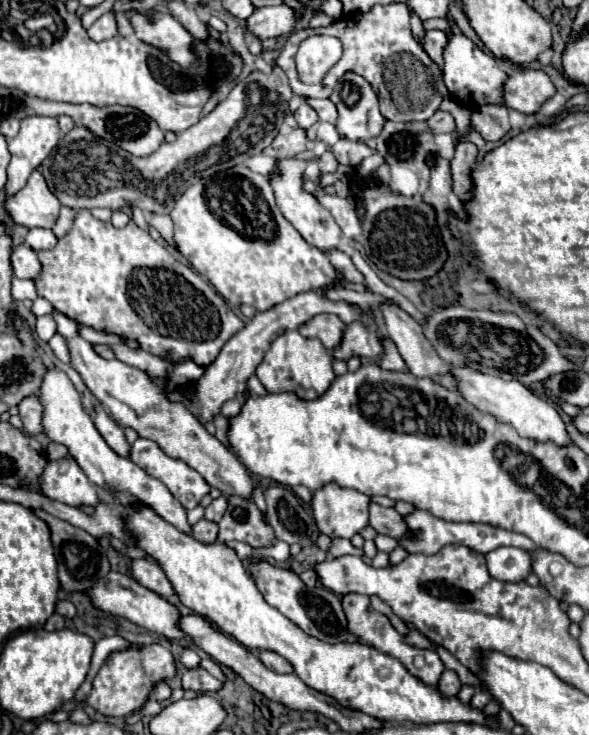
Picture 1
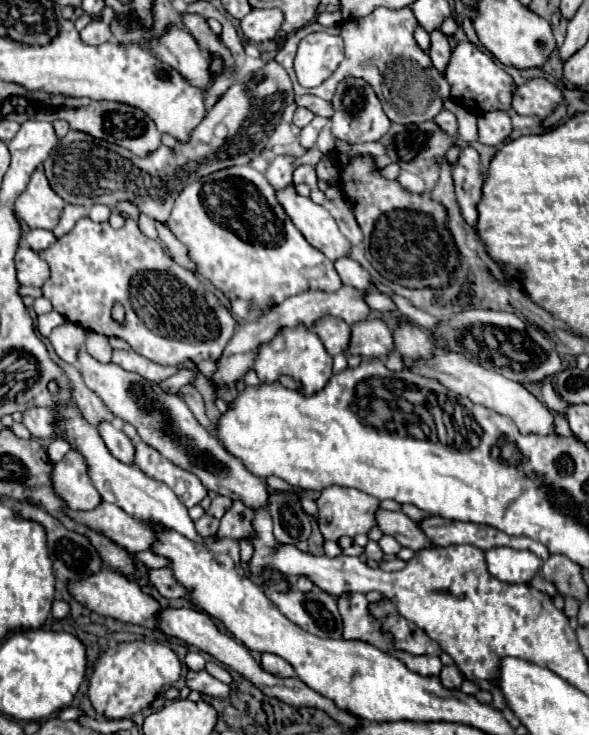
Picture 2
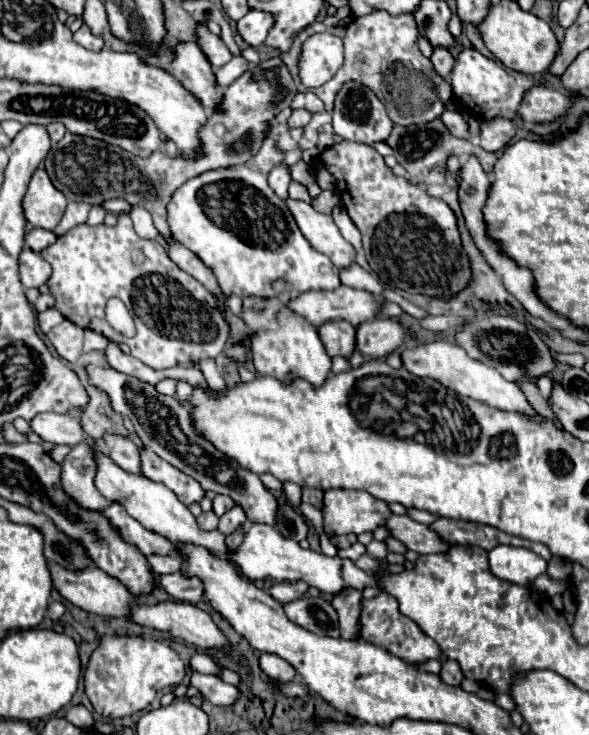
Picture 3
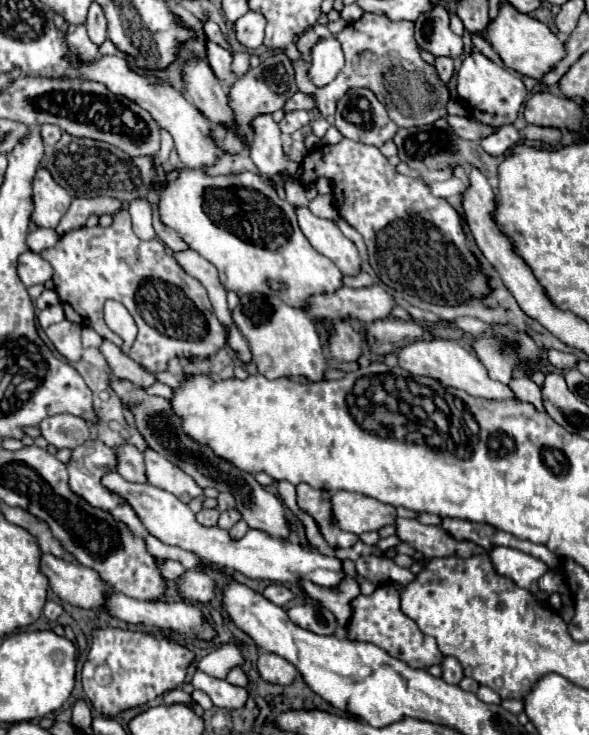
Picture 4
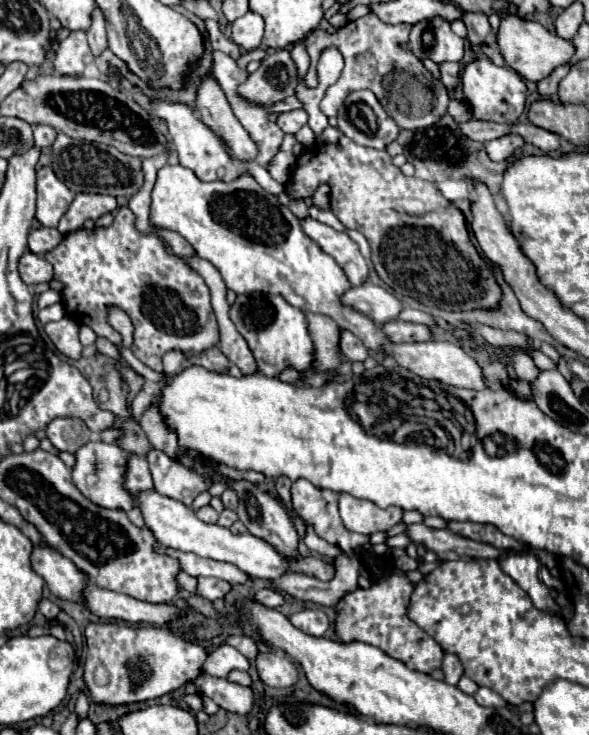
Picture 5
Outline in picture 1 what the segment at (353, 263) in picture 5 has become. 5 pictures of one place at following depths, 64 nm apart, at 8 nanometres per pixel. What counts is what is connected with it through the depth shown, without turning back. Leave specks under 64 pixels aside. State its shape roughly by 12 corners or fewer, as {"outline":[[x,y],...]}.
{"outline":[[278,160],[270,180],[284,218],[322,252],[342,230],[302,190],[306,160]]}

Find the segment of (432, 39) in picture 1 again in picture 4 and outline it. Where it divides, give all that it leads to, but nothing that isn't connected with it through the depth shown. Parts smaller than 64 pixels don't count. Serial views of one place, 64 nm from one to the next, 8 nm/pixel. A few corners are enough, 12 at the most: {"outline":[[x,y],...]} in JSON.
{"outline":[[436,58],[436,72],[444,84],[454,76],[450,58]]}

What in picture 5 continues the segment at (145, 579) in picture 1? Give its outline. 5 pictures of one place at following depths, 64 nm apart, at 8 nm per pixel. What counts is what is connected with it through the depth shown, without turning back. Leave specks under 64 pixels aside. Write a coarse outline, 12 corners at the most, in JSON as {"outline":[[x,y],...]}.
{"outline":[[198,578],[198,596],[214,602],[232,586],[226,580]]}

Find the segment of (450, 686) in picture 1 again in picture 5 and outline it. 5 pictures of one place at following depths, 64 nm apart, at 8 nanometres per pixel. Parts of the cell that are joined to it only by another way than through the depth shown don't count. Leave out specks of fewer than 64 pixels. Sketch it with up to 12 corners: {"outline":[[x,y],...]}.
{"outline":[[444,654],[442,672],[448,684],[458,684],[462,664],[456,654]]}

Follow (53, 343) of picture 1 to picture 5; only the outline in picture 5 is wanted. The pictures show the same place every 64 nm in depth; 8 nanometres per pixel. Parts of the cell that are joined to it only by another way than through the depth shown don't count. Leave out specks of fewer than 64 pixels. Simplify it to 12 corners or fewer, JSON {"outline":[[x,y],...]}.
{"outline":[[70,316],[44,326],[54,346],[68,358],[82,356],[78,322]]}

